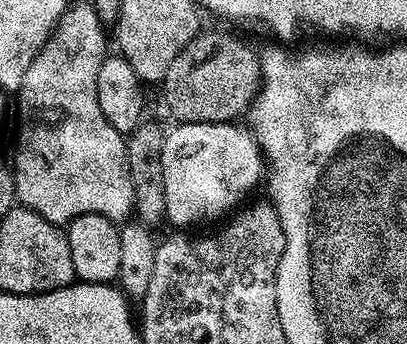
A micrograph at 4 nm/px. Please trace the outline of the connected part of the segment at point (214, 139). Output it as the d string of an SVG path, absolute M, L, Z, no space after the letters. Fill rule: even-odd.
M181 122L181 123L179 123L179 124L176 124L176 125L173 125L173 127L174 127L174 128L173 128L173 130L172 130L172 131L171 131L171 130L170 130L170 129L169 129L169 130L168 130L168 131L167 131L167 133L165 133L165 135L164 135L164 147L163 147L163 148L162 148L162 180L166 180L166 212L167 212L167 213L168 213L168 217L167 217L167 221L168 221L168 222L169 222L169 223L171 223L171 222L173 222L173 224L174 224L174 225L176 225L176 226L173 226L173 227L176 227L176 228L192 228L192 227L195 227L195 226L192 226L192 225L194 225L194 224L195 224L195 222L196 222L196 218L197 218L197 220L198 220L198 221L200 221L200 222L208 222L208 221L210 221L210 220L211 220L211 218L212 218L212 217L216 217L216 218L220 218L220 217L221 217L221 218L220 218L220 219L223 219L223 218L224 218L224 217L225 217L225 215L227 215L227 214L228 214L228 213L229 213L229 212L232 212L232 211L235 211L235 210L236 210L236 209L237 209L237 207L239 207L239 206L240 206L240 205L241 205L241 203L243 203L243 202L244 202L244 201L245 201L245 199L247 199L247 198L248 198L248 197L249 197L249 195L248 195L248 196L247 196L247 194L248 194L248 193L250 193L250 192L251 192L251 190L252 190L252 189L254 189L254 188L255 188L255 186L256 186L256 185L258 185L258 184L259 184L259 182L260 182L260 185L261 185L261 182L262 182L262 175L263 175L263 174L264 174L264 173L265 173L265 170L266 170L266 163L265 163L265 161L264 161L264 159L263 159L263 157L262 157L262 155L261 155L261 153L260 153L260 146L259 146L259 145L258 145L258 144L257 144L257 143L256 143L256 139L255 139L255 138L253 138L253 137L252 137L252 135L251 135L251 133L249 133L249 131L248 131L248 130L247 130L247 129L245 129L245 127L244 127L244 126L243 126L243 125L241 125L241 126L242 126L242 127L240 127L240 126L236 126L236 125L240 125L240 124L229 124L229 123L226 123L226 122ZM176 145L180 145L180 146L184 146L184 145L185 145L185 146L184 146L184 154L185 154L185 156L186 156L186 157L188 157L188 163L184 163L184 162L176 162ZM184 209L188 209L188 210L196 210L196 218L195 218L195 216L194 216L194 215L192 215L192 214L183 214L183 212L182 212L182 211L180 211L180 210L184 210Z

